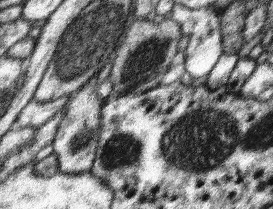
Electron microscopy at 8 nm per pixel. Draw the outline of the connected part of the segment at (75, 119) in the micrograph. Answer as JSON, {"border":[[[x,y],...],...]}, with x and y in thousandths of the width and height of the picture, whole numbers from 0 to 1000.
{"border":[[[352,383],[304,407],[286,440],[271,440],[242,493],[227,574],[205,622],[198,675],[187,684],[198,737],[216,761],[216,823],[223,828],[315,828],[333,823],[337,789],[355,742],[355,689],[366,665],[366,541],[381,474],[352,450]]]}

